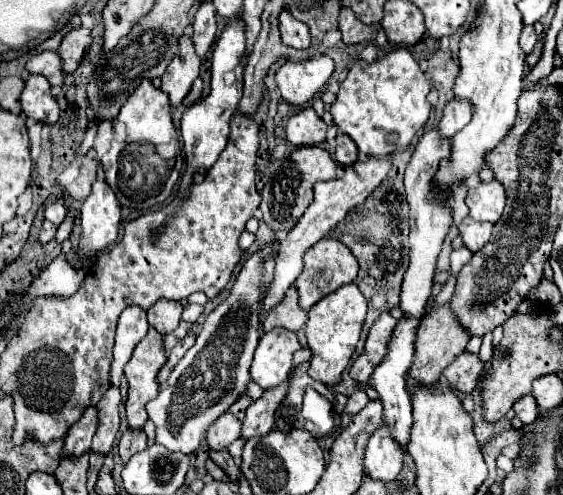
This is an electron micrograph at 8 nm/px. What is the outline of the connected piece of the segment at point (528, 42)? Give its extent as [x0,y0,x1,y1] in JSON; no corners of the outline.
[520,26,538,54]

